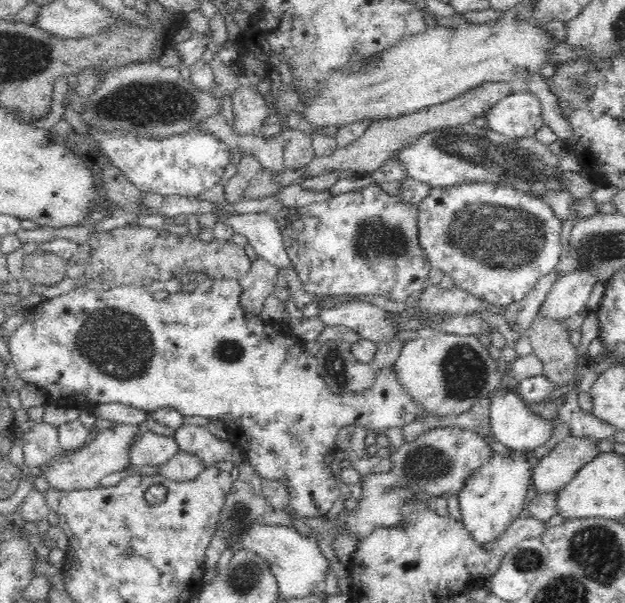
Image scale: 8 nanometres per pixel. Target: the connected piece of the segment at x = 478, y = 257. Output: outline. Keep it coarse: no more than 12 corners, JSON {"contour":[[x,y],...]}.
{"contour":[[492,183],[418,208],[432,268],[500,309],[558,269],[562,221]]}

